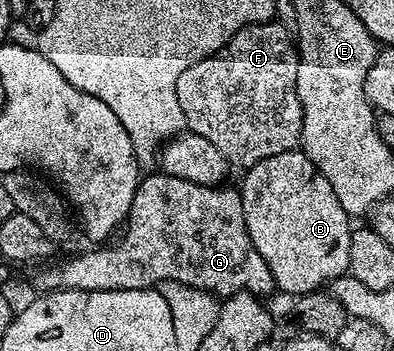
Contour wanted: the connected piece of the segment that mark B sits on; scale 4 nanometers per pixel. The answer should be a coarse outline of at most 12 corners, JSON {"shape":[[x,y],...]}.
{"shape":[[303,150],[238,190],[281,292],[348,271],[353,224]]}

